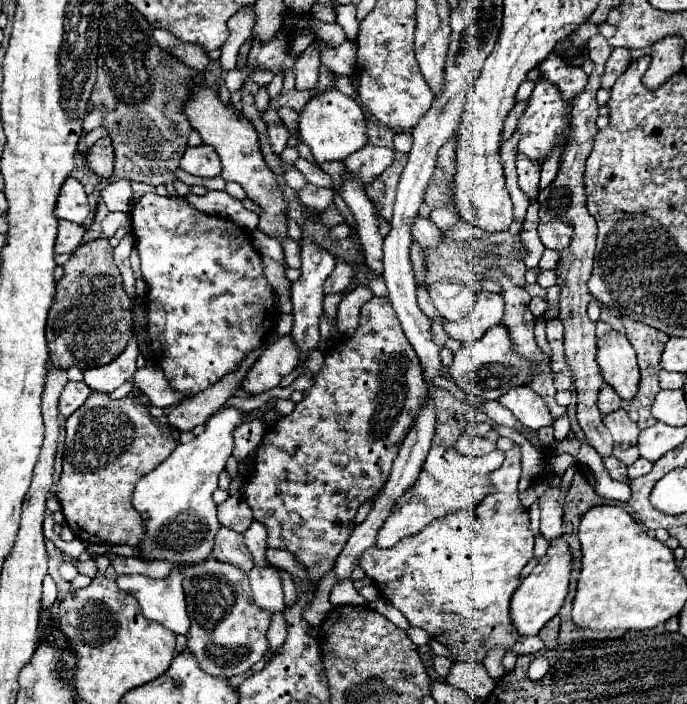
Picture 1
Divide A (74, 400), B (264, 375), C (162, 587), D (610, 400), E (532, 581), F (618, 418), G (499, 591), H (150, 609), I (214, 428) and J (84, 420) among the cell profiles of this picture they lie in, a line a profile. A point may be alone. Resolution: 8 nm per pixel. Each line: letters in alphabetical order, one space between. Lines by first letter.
A
B
C H
D
E
F
G
I
J

